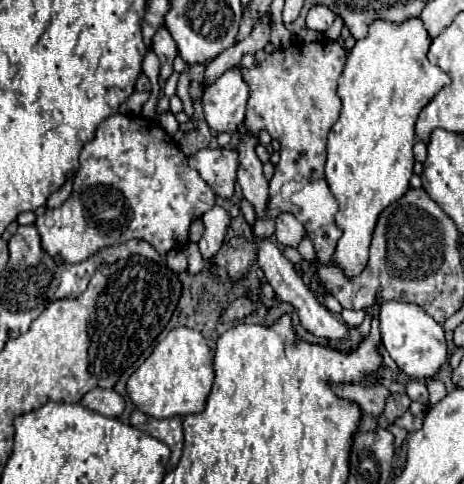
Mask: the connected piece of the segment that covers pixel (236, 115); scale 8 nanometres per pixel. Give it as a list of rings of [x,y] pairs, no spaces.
[[[239,66],[229,68],[213,86],[205,88],[205,92],[203,92],[203,112],[205,112],[205,120],[207,120],[209,128],[213,128],[217,132],[229,132],[229,134],[237,132],[237,126],[245,118],[247,98],[249,98],[249,86],[245,84],[245,80],[241,76],[241,68]]]

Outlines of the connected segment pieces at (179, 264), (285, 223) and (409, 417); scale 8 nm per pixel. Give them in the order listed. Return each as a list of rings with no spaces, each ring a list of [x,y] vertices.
[[[181,250],[169,252],[169,254],[167,254],[167,264],[169,264],[169,268],[171,268],[173,272],[177,272],[177,274],[187,270],[187,258],[185,258],[185,254],[183,254]]]
[[[287,212],[279,214],[277,220],[275,220],[275,224],[277,224],[277,230],[275,230],[277,242],[281,242],[283,246],[297,248],[299,242],[303,240],[303,236],[305,236],[303,224],[293,214],[287,214]]]
[[[405,412],[395,424],[401,426],[401,428],[405,428],[405,430],[409,430],[409,432],[415,432],[415,430],[419,430],[423,426],[423,420],[417,418],[417,416],[413,416],[411,412]]]

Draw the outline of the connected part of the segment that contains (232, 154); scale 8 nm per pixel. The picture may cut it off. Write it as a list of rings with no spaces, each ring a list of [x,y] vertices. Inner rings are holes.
[[[203,148],[197,154],[187,156],[191,168],[195,168],[201,178],[213,188],[215,196],[231,198],[233,182],[237,178],[239,154],[229,148]]]

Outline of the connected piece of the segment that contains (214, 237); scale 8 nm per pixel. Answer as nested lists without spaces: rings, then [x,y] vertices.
[[[213,206],[209,212],[203,214],[205,234],[199,242],[199,250],[201,250],[201,256],[205,262],[211,260],[217,254],[217,250],[221,248],[229,222],[231,222],[231,218],[221,206]]]

